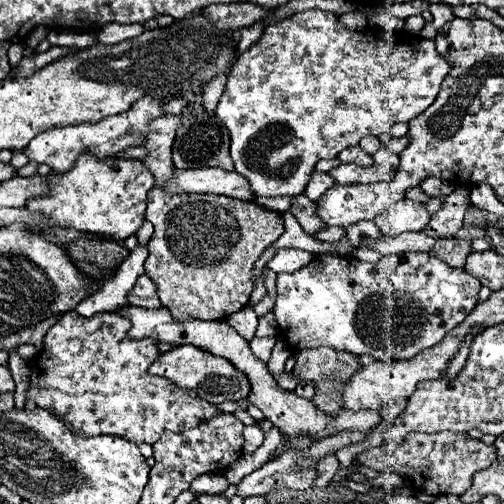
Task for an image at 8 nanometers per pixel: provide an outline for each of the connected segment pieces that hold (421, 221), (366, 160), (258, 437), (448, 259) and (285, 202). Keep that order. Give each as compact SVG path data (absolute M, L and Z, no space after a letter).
M408 198L396 202L392 208L388 208L384 214L376 216L374 222L382 230L384 236L400 236L402 232L416 232L424 230L430 220L430 214L426 212L424 204L412 202Z
M352 146L352 148L342 150L340 156L338 156L338 160L344 162L344 164L346 164L346 162L352 162L352 164L358 164L358 166L372 166L372 164L374 164L372 156L366 154L360 146Z
M246 426L244 428L244 438L246 438L246 444L244 444L244 452L254 452L262 442L264 442L264 432L260 426Z
M442 238L436 242L436 248L430 254L442 258L452 268L464 268L468 254L472 254L472 242L460 238Z
M278 196L278 198L256 198L254 202L276 212L286 212L292 206L292 200L294 200L292 196Z

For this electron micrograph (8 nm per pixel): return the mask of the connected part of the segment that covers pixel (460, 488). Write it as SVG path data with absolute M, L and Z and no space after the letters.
M412 432L408 434L406 442L394 450L394 454L390 452L390 448L386 448L386 444L382 444L358 456L360 464L366 464L368 468L374 468L378 472L400 472L414 484L414 488L432 496L464 494L464 490L468 490L468 486L472 484L474 472L488 468L494 460L496 460L494 446L486 446L480 440L470 440L466 438L466 434L450 434L450 432L442 434Z

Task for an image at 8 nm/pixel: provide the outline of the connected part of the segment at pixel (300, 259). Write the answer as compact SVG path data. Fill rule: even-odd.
M294 248L278 250L274 254L274 258L268 262L268 268L274 272L296 272L296 270L304 268L306 264L310 264L312 258L314 256L306 250L294 250Z

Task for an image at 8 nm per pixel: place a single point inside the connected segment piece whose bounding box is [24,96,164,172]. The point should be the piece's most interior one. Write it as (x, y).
(59, 148)

